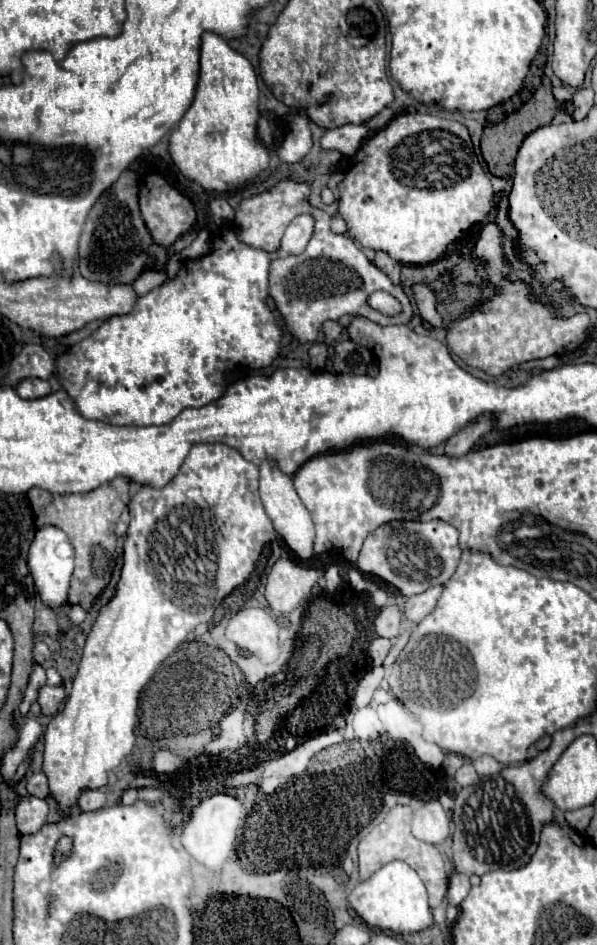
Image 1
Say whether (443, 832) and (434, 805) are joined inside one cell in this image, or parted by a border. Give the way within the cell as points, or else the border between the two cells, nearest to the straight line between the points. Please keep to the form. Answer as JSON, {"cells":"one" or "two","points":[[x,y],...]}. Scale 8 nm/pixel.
{"cells":"one","points":[[442,819]]}

